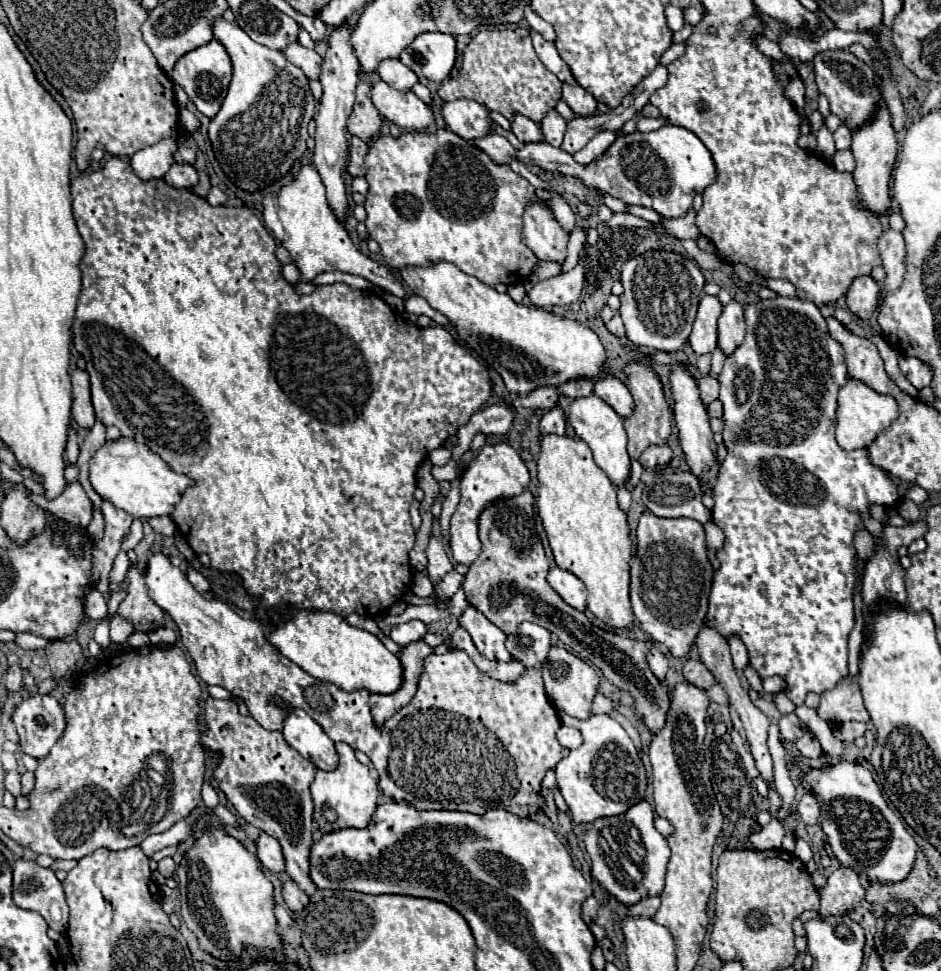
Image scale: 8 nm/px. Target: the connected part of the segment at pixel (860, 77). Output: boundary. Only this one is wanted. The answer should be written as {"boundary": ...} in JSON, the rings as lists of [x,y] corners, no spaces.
{"boundary":[[[836,50],[836,52],[818,52],[812,60],[812,66],[814,66],[818,90],[826,94],[832,112],[840,116],[850,130],[866,124],[872,118],[870,114],[874,114],[876,102],[880,100],[880,90],[874,82],[874,72],[868,64],[864,64],[846,50]]]}

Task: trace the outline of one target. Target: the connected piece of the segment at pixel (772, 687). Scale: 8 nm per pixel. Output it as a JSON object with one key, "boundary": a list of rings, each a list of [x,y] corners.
{"boundary":[[[780,676],[767,678],[763,681],[763,691],[765,693],[770,693],[771,695],[774,695],[784,688],[784,684],[784,679]]]}

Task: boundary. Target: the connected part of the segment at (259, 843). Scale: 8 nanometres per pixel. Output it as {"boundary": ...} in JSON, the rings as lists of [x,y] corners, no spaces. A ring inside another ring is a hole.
{"boundary":[[[260,834],[256,840],[256,856],[260,860],[260,864],[264,868],[268,868],[270,872],[284,872],[284,862],[282,862],[282,848],[278,846],[278,840],[268,836],[268,834]]]}

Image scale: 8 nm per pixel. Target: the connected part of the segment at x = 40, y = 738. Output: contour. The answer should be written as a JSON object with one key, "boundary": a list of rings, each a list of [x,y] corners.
{"boundary":[[[38,692],[16,706],[12,722],[16,724],[22,752],[34,758],[46,756],[66,726],[64,710],[58,700]]]}

